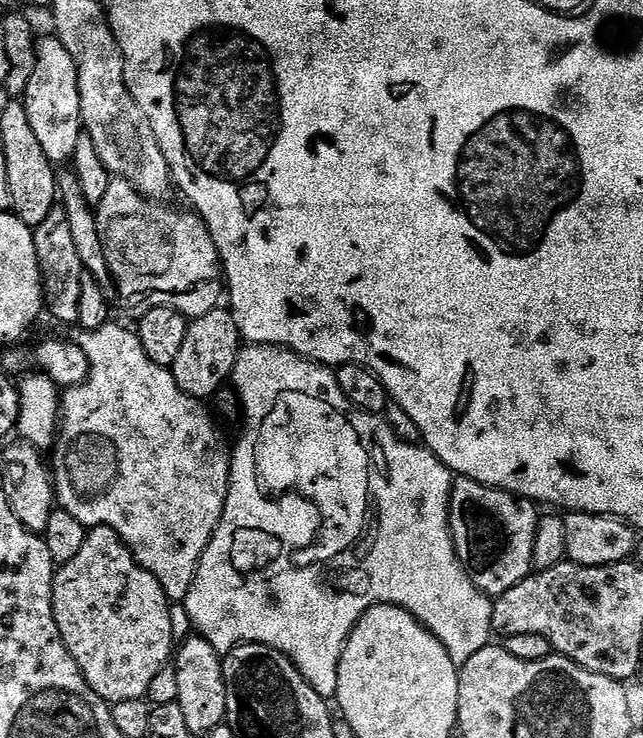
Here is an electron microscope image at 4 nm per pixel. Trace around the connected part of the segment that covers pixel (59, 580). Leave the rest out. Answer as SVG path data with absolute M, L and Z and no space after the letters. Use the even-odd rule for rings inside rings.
M110 526L88 529L86 542L82 542L82 550L78 550L78 555L75 558L70 558L70 562L59 565L55 569L52 578L52 609L66 650L72 655L77 666L80 667L80 672L94 690L94 694L98 694L98 698L102 698L104 703L109 706L118 702L130 702L130 698L145 699L150 690L150 682L154 682L155 676L164 668L169 667L170 661L173 659L174 637L170 626L171 603L168 596L162 590L158 578L154 578L154 574L150 574L150 570L146 570L133 558L132 551L128 549L127 544Z

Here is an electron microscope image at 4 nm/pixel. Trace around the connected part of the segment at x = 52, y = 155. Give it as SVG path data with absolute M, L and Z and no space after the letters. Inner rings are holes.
M55 34L41 35L36 41L34 74L30 74L30 82L24 91L22 103L26 118L30 118L30 127L34 129L48 161L53 166L67 165L78 150L78 138L82 134L78 70L70 50L62 46Z

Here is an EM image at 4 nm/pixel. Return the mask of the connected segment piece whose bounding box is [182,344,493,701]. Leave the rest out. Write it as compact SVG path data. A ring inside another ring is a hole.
M248 344L241 347L230 384L240 397L244 433L241 434L240 441L234 444L232 477L222 518L198 562L194 582L182 601L189 611L193 629L221 654L233 652L242 644L265 644L283 652L292 659L292 665L304 675L306 682L310 682L312 689L326 701L331 701L338 690L338 666L349 634L356 629L362 614L366 614L366 610L375 604L393 604L405 608L417 622L436 635L438 642L446 646L446 654L450 654L454 661L469 660L478 654L480 648L489 647L488 636L493 633L492 600L477 590L456 553L452 531L448 529L448 503L452 497L454 476L447 466L419 443L407 444L400 440L399 434L384 421L383 415L363 412L350 403L346 394L342 394L342 386L338 386L335 371L331 367L315 364L291 348L270 344Z

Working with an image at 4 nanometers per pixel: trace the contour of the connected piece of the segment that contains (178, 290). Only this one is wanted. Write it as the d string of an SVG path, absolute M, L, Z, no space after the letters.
M113 178L102 202L94 208L98 238L102 238L102 250L110 266L112 281L116 283L116 292L136 314L155 308L173 308L184 316L195 318L217 308L225 295L226 280L222 275L220 255L208 227L195 211L179 212L166 205L143 196L128 181Z

